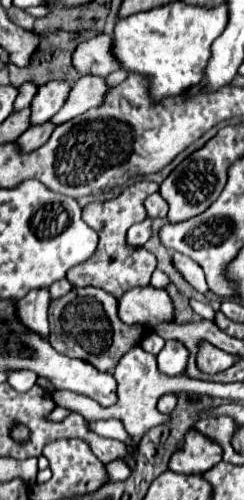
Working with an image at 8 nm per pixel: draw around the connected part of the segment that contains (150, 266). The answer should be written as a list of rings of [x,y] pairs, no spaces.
[[[134,182],[130,184],[118,198],[114,200],[106,200],[106,202],[90,202],[82,208],[82,220],[96,230],[100,242],[94,250],[94,254],[74,266],[72,270],[68,270],[68,280],[72,282],[72,286],[96,286],[102,288],[106,292],[110,292],[114,298],[120,298],[120,294],[124,294],[124,290],[130,290],[132,286],[146,286],[150,282],[150,276],[156,268],[156,256],[152,252],[148,252],[146,248],[134,248],[126,242],[126,232],[132,224],[142,222],[146,218],[146,210],[144,210],[144,198],[158,192],[158,184],[154,182]]]

